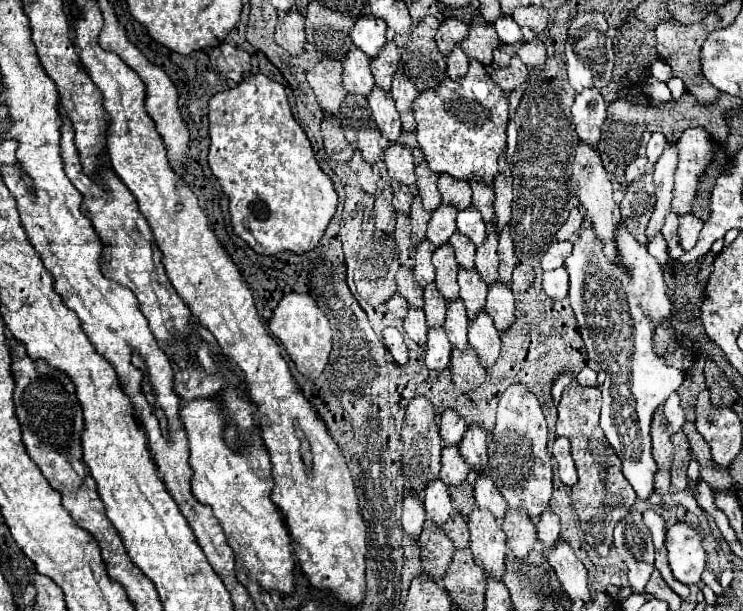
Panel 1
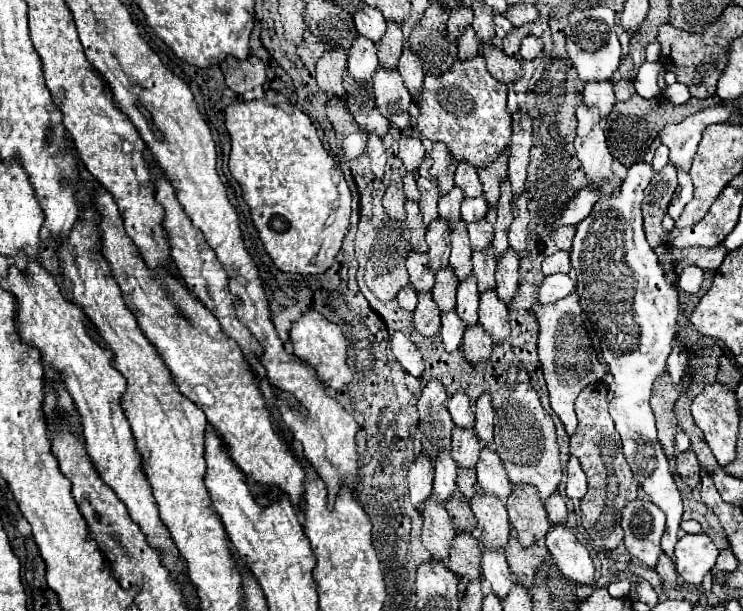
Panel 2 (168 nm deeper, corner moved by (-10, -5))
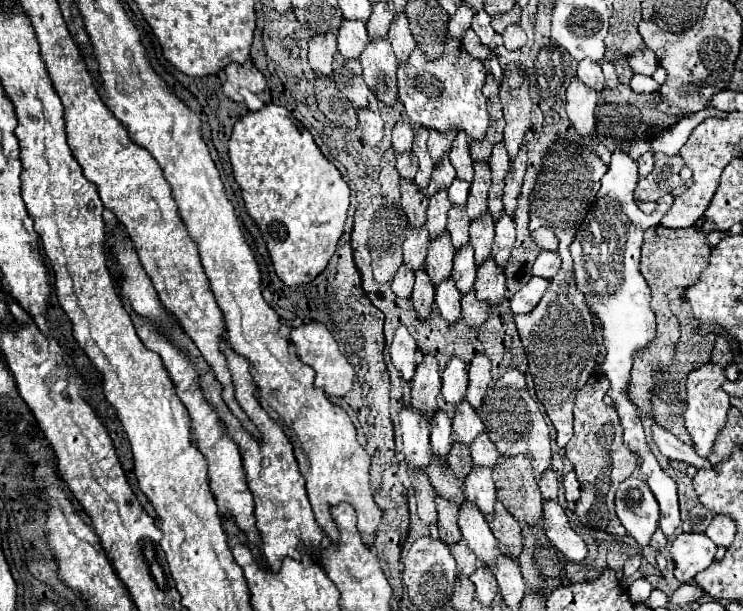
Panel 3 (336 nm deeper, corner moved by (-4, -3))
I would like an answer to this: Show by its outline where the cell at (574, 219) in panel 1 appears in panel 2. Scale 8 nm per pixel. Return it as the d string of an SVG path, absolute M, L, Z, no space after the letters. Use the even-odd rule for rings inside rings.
M574 226L556 228L556 230L552 232L552 236L554 236L554 244L558 246L558 250L570 250L570 246L572 246L572 238L574 238L574 232L576 232Z

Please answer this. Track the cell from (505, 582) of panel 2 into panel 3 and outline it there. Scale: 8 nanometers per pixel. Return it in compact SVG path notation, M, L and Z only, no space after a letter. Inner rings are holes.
M464 502L460 506L460 514L458 514L458 526L462 530L464 540L468 542L468 548L472 548L474 556L478 558L480 566L484 568L496 568L496 560L498 560L498 546L496 546L496 538L488 528L488 522L484 520L484 516L480 514L478 508L474 508L474 504Z

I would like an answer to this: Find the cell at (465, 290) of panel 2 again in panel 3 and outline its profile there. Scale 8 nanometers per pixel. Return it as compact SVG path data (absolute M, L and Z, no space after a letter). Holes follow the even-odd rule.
M464 246L454 256L454 268L452 268L452 280L456 282L456 288L460 294L466 294L472 290L476 278L476 264L474 264L474 250L470 246Z

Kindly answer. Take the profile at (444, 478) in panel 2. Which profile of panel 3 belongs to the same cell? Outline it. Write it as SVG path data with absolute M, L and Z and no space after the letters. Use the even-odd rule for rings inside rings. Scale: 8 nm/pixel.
M440 410L432 420L432 430L430 430L430 444L432 444L432 454L438 456L440 460L446 460L452 448L452 420Z

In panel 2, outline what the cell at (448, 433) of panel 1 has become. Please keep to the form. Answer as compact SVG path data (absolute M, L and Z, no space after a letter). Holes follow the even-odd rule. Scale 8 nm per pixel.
M454 392L448 402L446 408L454 420L456 426L460 428L472 428L474 426L474 412L472 412L472 404L466 392Z

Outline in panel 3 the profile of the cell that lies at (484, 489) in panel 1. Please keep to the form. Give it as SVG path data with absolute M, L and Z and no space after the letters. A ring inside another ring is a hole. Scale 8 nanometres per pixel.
M482 434L472 442L470 454L472 454L472 460L476 466L486 466L486 468L494 468L494 464L500 458L500 452L496 450L494 442L490 442L488 434Z

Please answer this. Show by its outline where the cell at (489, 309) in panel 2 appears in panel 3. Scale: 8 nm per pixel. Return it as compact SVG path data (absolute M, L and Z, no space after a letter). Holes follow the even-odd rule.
M488 258L482 266L478 266L474 292L478 300L486 302L488 306L496 306L504 296L504 270L494 264L492 258Z

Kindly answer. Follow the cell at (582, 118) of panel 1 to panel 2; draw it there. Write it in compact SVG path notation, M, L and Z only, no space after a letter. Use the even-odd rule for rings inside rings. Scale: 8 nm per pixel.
M586 82L584 86L584 102L588 102L588 106L598 106L602 116L608 116L616 104L614 92L612 92L612 82Z

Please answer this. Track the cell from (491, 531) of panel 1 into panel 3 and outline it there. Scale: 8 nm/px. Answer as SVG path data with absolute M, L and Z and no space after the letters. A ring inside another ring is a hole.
M472 466L470 476L466 476L466 480L464 480L464 498L466 498L466 502L474 502L474 506L480 508L480 512L486 520L494 518L496 486L494 486L490 468Z

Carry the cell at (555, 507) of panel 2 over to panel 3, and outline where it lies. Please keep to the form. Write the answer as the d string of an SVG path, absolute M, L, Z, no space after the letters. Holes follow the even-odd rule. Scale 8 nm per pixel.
M546 470L546 474L540 478L540 492L544 500L556 500L558 498L558 480L554 470Z

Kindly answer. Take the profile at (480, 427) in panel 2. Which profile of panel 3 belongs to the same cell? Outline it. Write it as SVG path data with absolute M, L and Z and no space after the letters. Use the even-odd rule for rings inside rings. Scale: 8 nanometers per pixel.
M476 356L470 364L468 376L470 376L470 382L468 382L466 400L470 402L470 406L480 410L482 398L488 390L488 382L490 382L490 360L486 356Z

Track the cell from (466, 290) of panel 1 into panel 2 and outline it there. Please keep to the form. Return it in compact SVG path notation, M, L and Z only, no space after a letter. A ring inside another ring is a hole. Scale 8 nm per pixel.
M488 244L488 248L472 252L472 264L474 264L474 274L478 278L480 290L490 290L494 286L494 270L496 270L494 246Z

